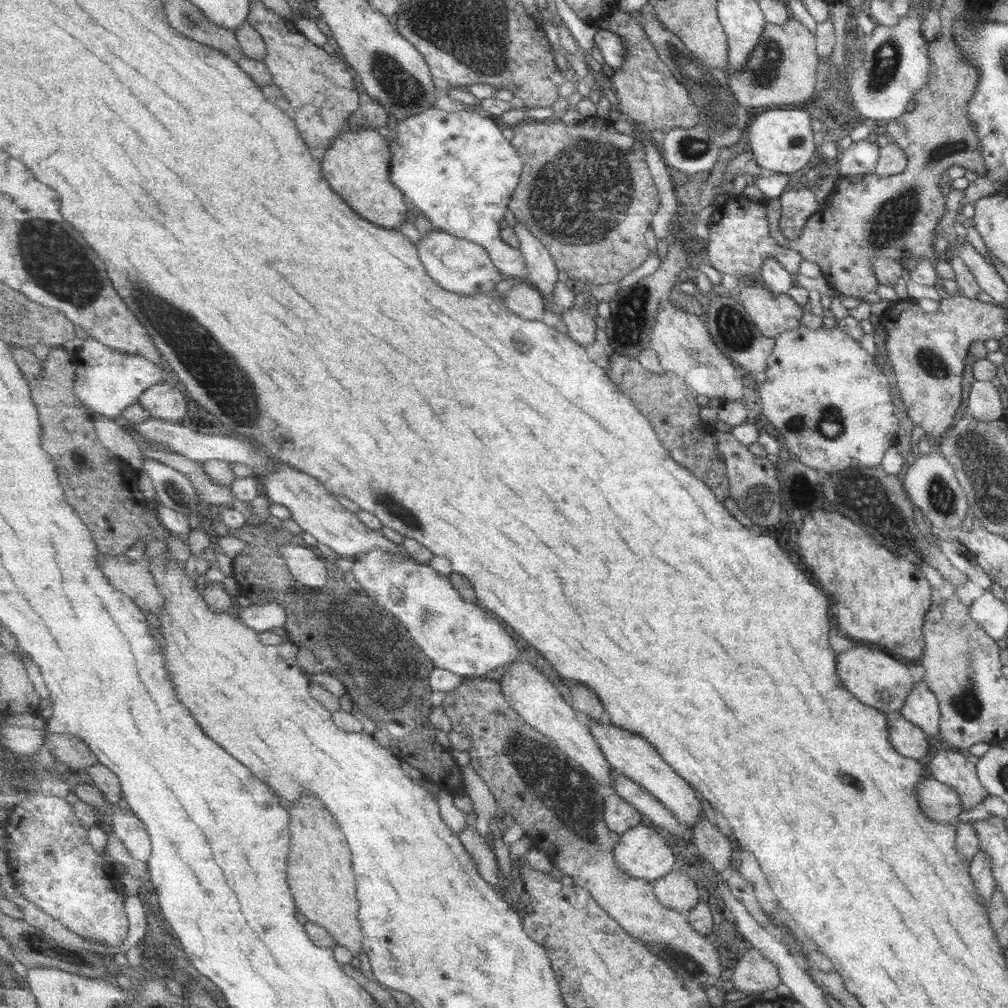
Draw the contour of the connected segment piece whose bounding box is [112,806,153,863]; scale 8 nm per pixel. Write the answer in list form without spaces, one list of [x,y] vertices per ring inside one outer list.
[[[116,806],[112,826],[117,837],[140,860],[149,862],[153,855],[153,840],[147,824],[132,810],[122,810]]]

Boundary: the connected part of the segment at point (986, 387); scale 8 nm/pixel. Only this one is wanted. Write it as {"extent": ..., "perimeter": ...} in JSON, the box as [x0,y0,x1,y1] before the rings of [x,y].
{"extent":[967,380,1005,424],"perimeter":[[[975,380],[968,396],[967,414],[984,424],[1005,417],[1000,393],[992,381]]]}

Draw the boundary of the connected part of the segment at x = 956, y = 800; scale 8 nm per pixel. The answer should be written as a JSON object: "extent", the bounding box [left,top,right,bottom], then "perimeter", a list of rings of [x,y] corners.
{"extent":[915,775,963,825],"perimeter":[[[927,775],[918,783],[915,791],[919,807],[931,821],[951,825],[957,822],[963,806],[960,795],[953,788]]]}

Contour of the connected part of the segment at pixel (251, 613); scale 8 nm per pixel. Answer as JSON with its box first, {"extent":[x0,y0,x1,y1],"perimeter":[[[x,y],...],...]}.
{"extent":[236,601,296,643],"perimeter":[[[274,601],[262,606],[253,604],[248,608],[236,608],[240,614],[240,619],[246,625],[252,626],[258,633],[272,631],[273,628],[283,628],[286,631],[287,640],[290,643],[296,643],[296,636],[292,634],[289,628],[289,618],[286,607],[275,604]]]}

